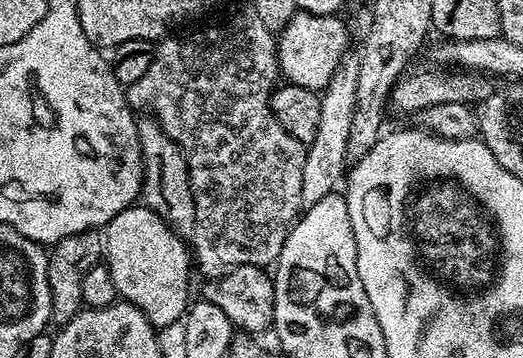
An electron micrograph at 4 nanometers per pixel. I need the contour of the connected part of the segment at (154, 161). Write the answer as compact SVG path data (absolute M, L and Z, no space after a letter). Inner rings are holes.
M145 113L137 119L137 136L141 146L141 193L140 202L153 210L174 234L192 236L195 229L195 197L189 184L189 166L184 153L159 125L156 117Z

